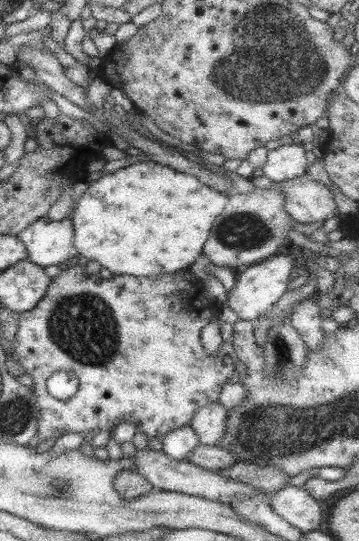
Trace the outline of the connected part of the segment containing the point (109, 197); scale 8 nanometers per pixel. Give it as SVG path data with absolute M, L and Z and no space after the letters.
M146 159L123 167L114 174L104 175L89 185L78 199L71 220L74 227L74 246L79 256L97 260L113 274L151 276L159 272L177 272L191 266L201 256L205 240L209 238L209 230L215 219L225 211L227 204L228 196L207 188L196 177Z

